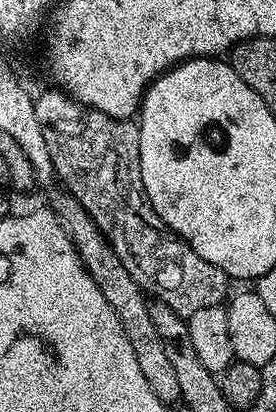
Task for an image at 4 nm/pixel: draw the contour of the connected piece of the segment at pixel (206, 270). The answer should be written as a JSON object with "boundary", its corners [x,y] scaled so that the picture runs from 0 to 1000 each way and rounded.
{"boundary":[[[207,214],[134,231],[123,238],[123,260],[130,294],[145,299],[159,340],[174,350],[174,369],[188,379],[207,439],[239,449],[228,451],[236,468],[257,471],[355,546],[420,621],[435,621],[435,641],[464,650],[464,670],[478,670],[478,680],[493,680],[493,689],[514,697],[533,716],[565,718],[569,731],[609,738],[623,757],[678,777],[725,757],[725,748],[808,740],[837,711],[837,677],[822,675],[797,650],[783,650],[783,641],[725,631],[725,621],[696,612],[688,595],[627,558],[612,558],[594,534],[580,534],[580,524],[565,524],[543,488],[529,483],[507,427],[507,320],[496,294],[409,286],[377,272],[337,267],[330,257],[268,245],[250,228],[228,228]]]}

